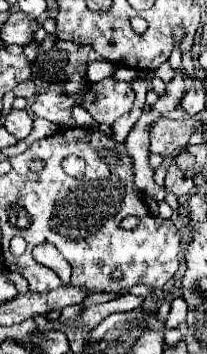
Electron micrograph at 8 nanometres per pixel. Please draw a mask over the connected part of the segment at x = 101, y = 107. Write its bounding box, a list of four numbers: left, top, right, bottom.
[82,78,136,124]

